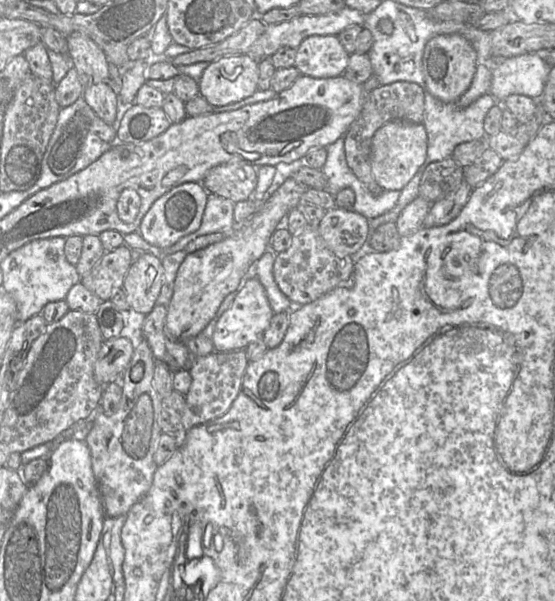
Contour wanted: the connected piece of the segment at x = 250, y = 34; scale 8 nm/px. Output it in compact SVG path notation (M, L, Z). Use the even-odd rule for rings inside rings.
M254 16L239 31L226 38L224 41L191 50L189 53L179 55L171 60L171 63L178 67L192 65L198 62L211 63L229 55L249 54L250 47L265 32L266 24L261 18Z

